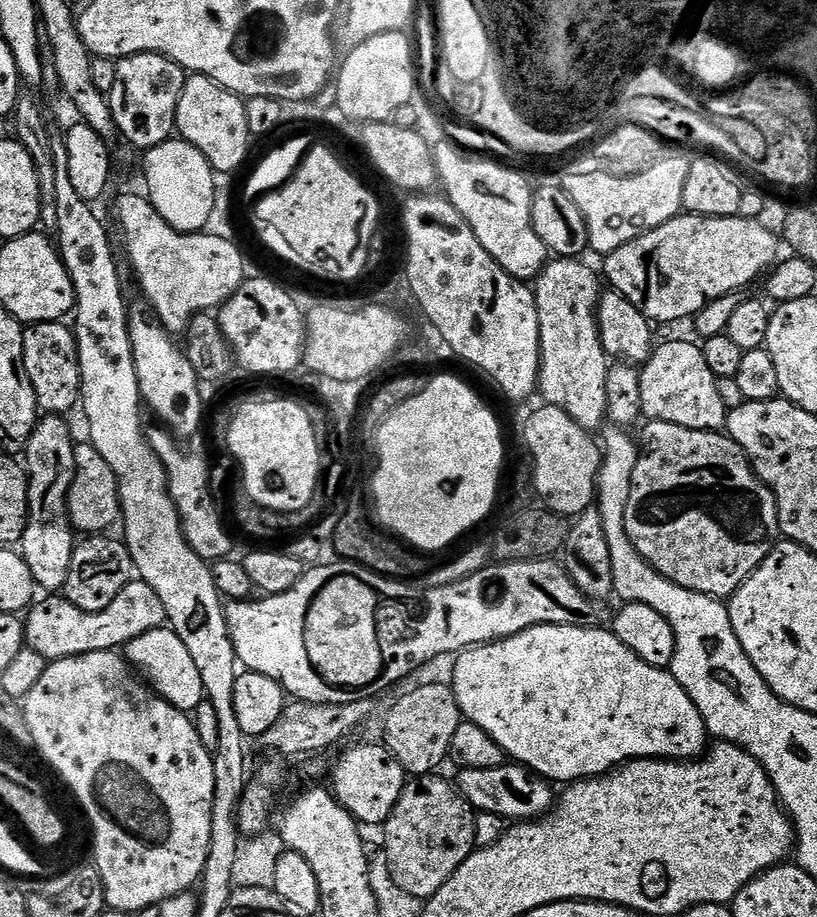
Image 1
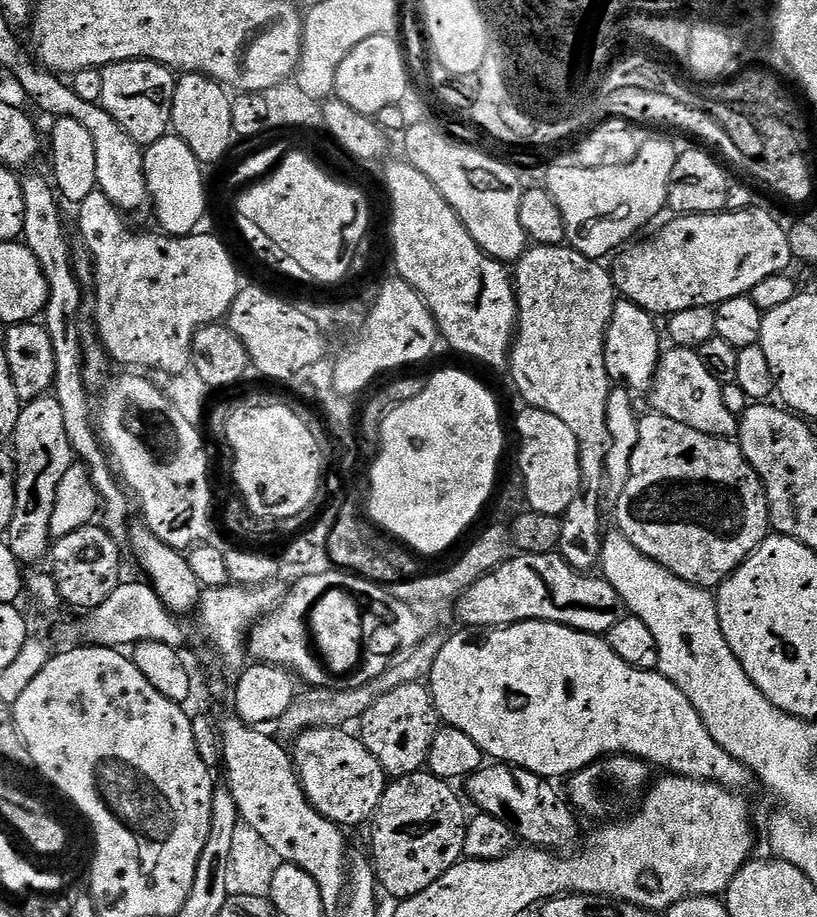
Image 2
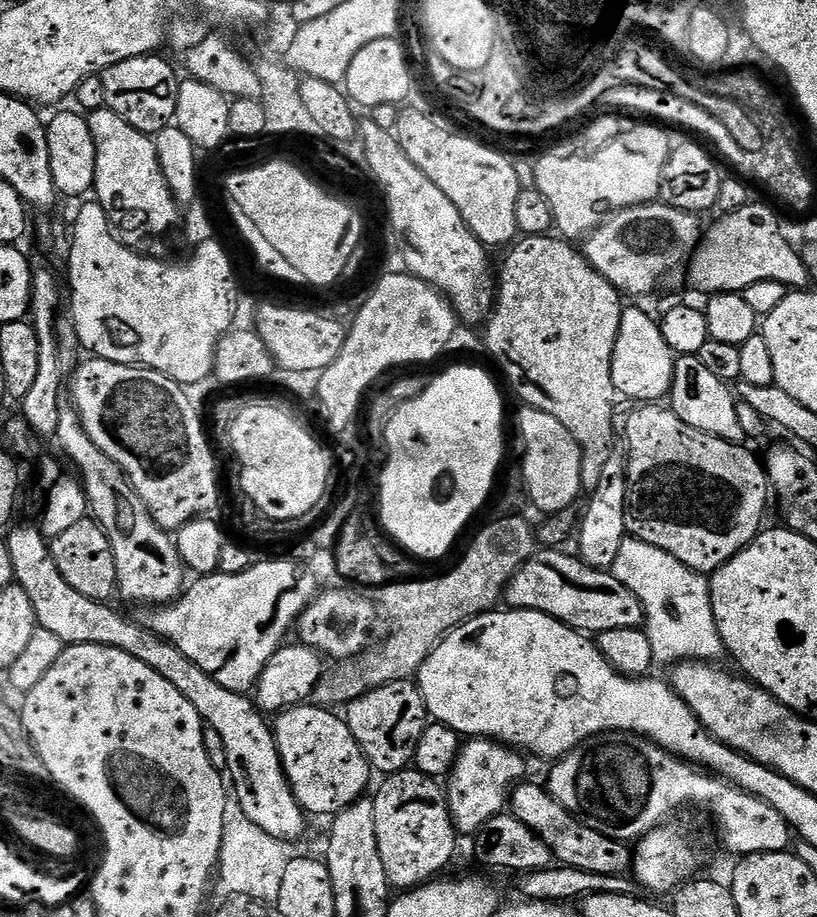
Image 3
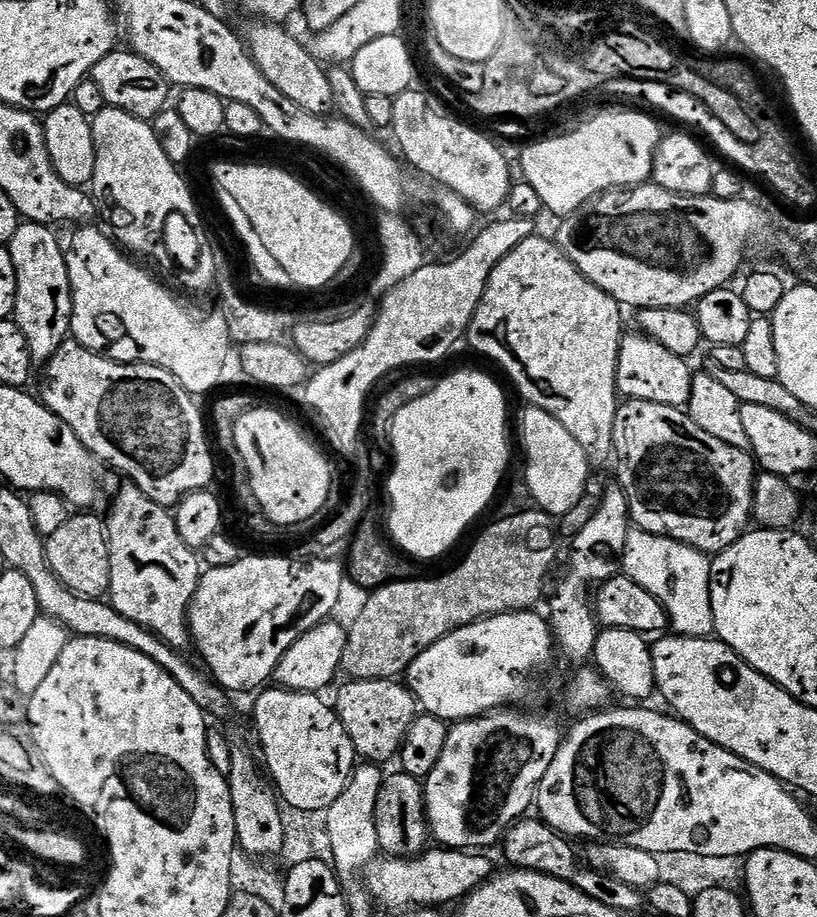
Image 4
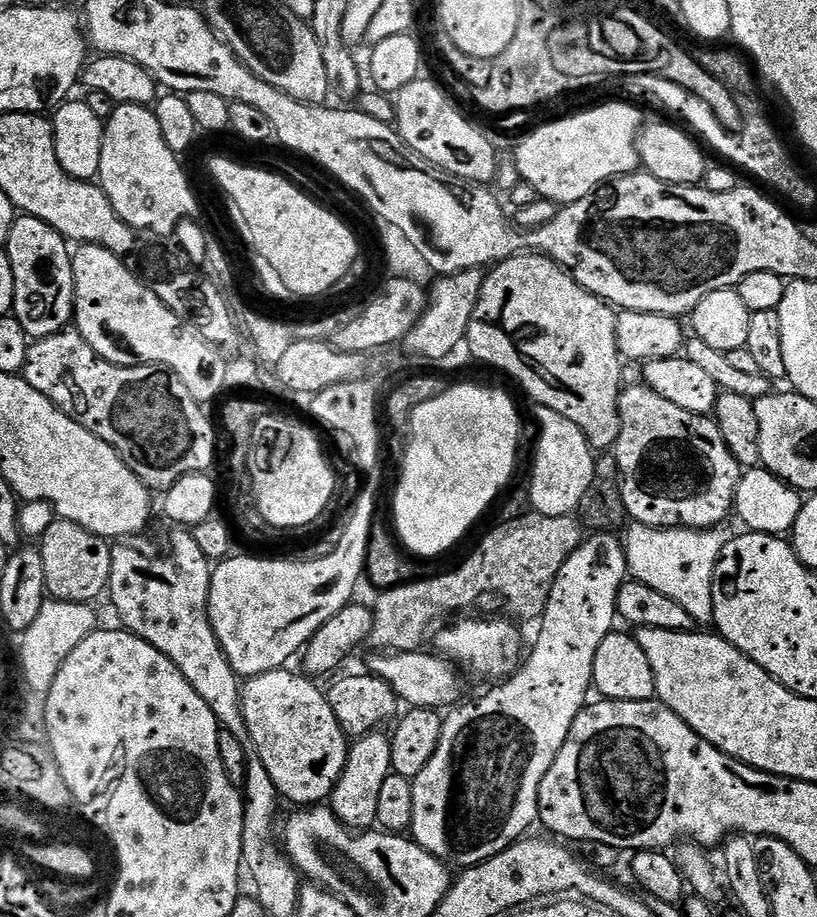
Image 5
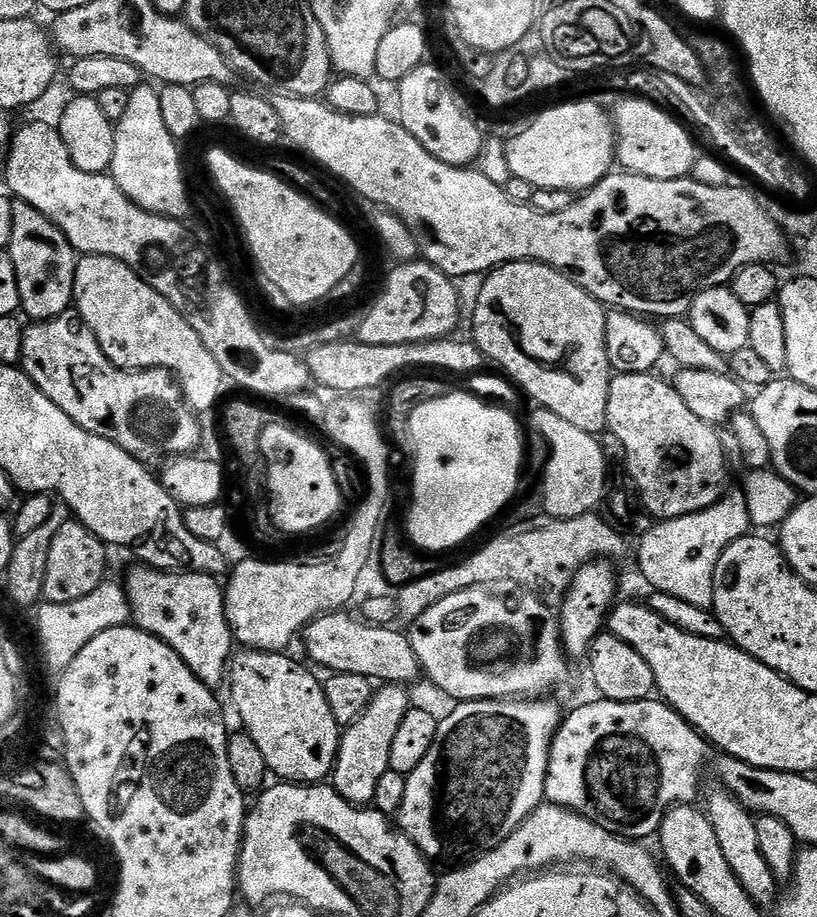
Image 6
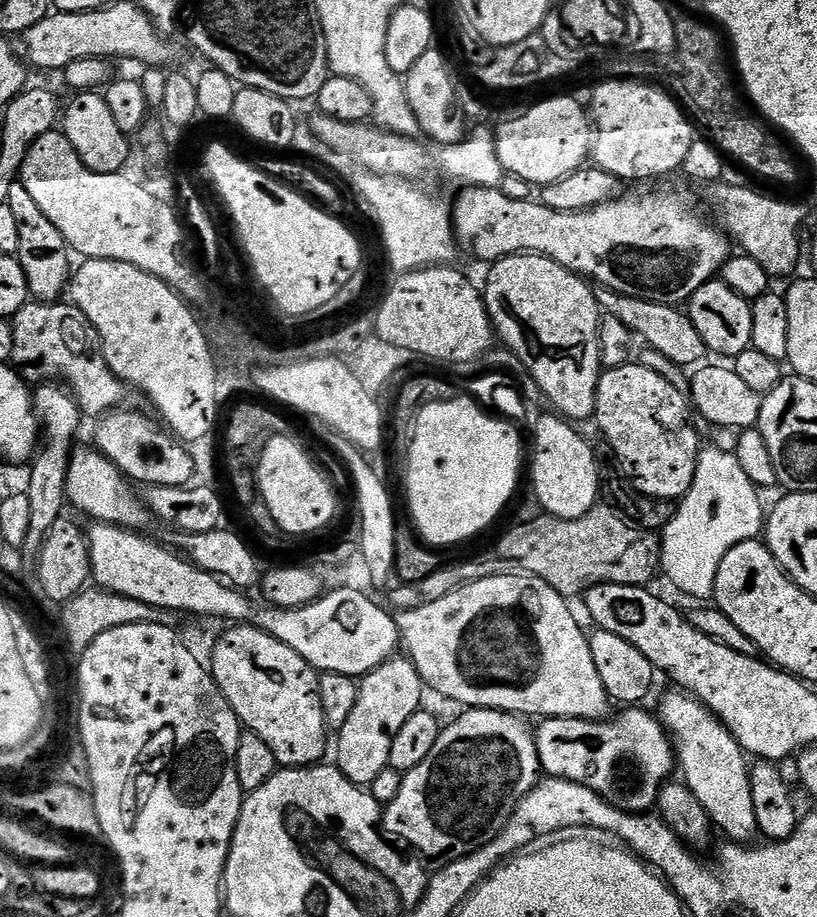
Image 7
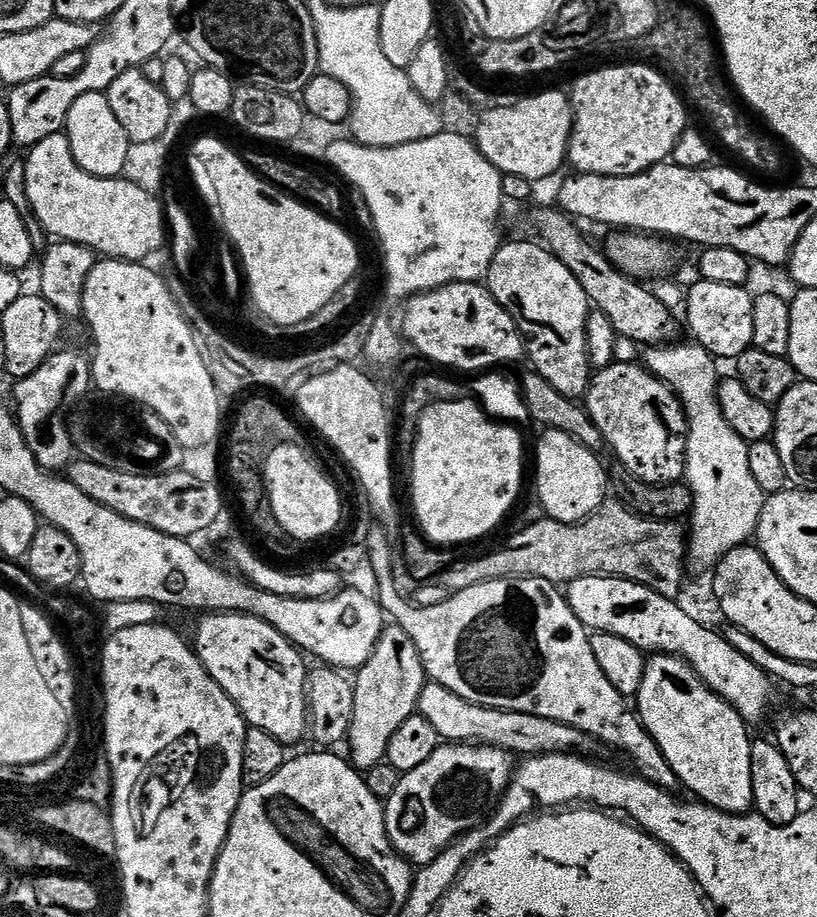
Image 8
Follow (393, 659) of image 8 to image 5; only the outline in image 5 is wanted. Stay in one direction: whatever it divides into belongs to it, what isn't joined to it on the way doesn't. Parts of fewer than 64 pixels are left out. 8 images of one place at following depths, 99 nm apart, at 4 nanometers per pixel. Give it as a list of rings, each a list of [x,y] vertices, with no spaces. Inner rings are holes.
[[[374,731],[355,739],[349,747],[346,766],[343,767],[328,804],[335,816],[350,829],[367,831],[376,824],[379,791],[386,778],[392,774],[391,744],[391,739],[385,733]]]

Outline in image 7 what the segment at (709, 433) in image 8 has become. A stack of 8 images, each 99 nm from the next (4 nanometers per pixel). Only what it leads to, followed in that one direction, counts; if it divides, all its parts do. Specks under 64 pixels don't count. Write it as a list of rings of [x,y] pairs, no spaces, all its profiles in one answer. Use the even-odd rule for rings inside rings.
[[[705,447],[701,451],[696,467],[696,478],[692,488],[679,501],[676,517],[662,530],[662,551],[660,566],[663,575],[668,575],[667,583],[678,591],[684,591],[688,598],[696,602],[704,600],[716,591],[718,566],[722,566],[722,558],[734,547],[747,540],[757,539],[766,524],[766,510],[760,506],[761,493],[755,484],[746,478],[746,470],[738,462],[731,451],[724,448]]]

